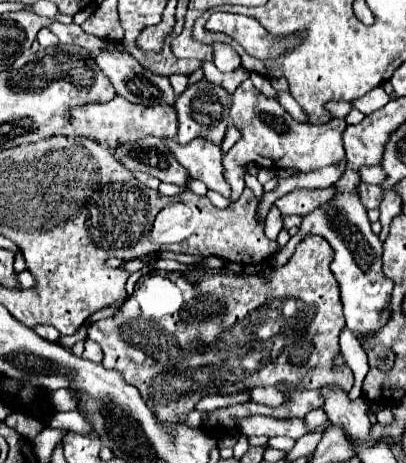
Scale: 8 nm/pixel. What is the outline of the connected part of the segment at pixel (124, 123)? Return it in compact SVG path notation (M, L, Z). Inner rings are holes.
M114 97L108 103L88 103L82 107L74 107L70 111L70 125L84 137L108 145L110 149L120 147L124 143L134 143L140 141L148 135L154 137L174 137L176 129L178 129L178 119L176 119L176 111L174 107L168 105L152 105L152 107L144 107L144 105L134 105L128 103L122 97Z

